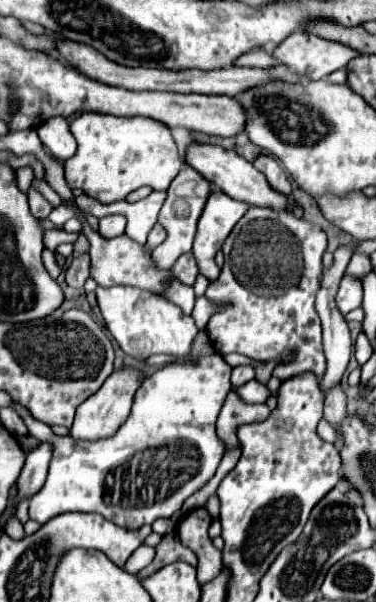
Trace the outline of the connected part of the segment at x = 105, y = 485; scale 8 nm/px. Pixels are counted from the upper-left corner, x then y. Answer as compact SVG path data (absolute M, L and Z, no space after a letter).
M201 332L197 334L189 356L185 356L181 362L157 370L141 384L135 394L129 418L109 438L61 438L53 434L49 426L29 418L25 410L19 410L21 418L29 426L29 434L53 446L49 476L37 496L29 500L29 518L45 524L65 512L99 512L103 518L125 530L139 530L145 524L153 524L157 518L171 518L175 512L181 510L183 502L193 492L201 490L213 478L221 456L225 454L225 444L215 432L215 420L225 402L225 394L231 390L229 376L231 366L223 362L221 354L213 350L213 344L209 342L207 334Z

